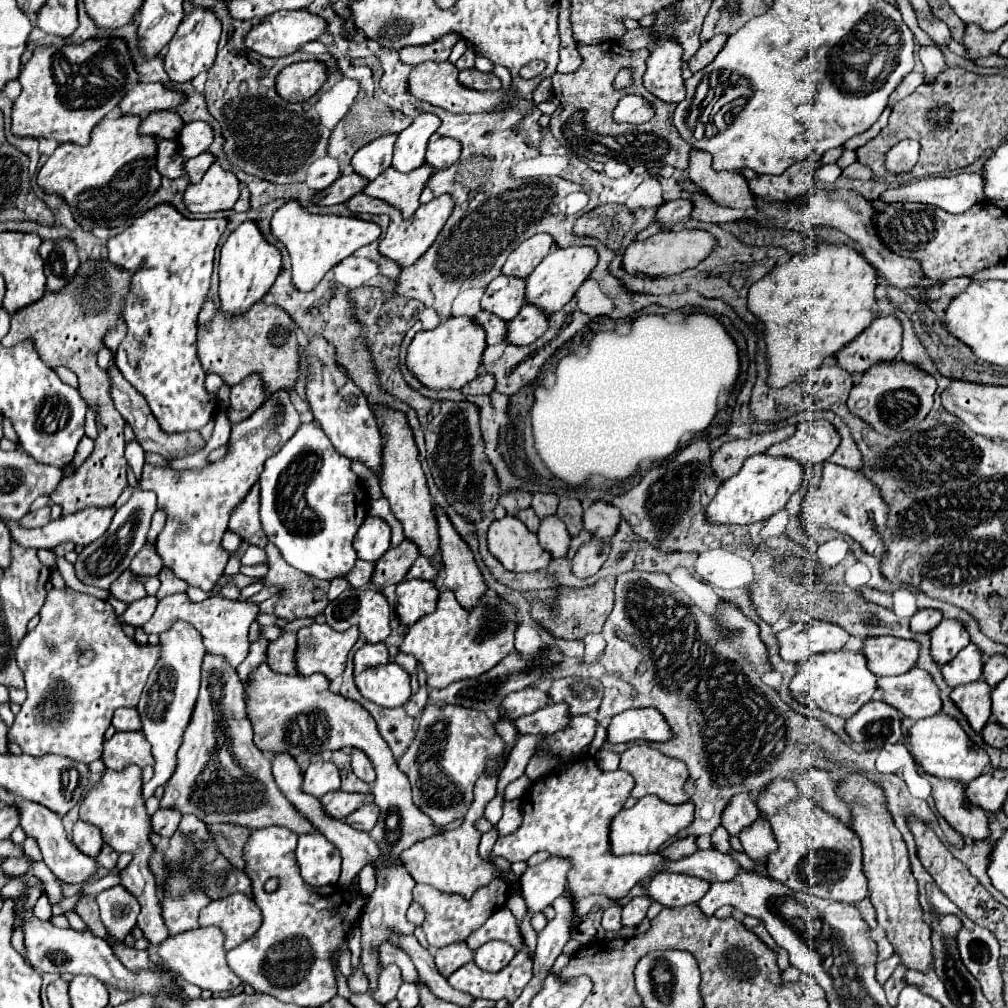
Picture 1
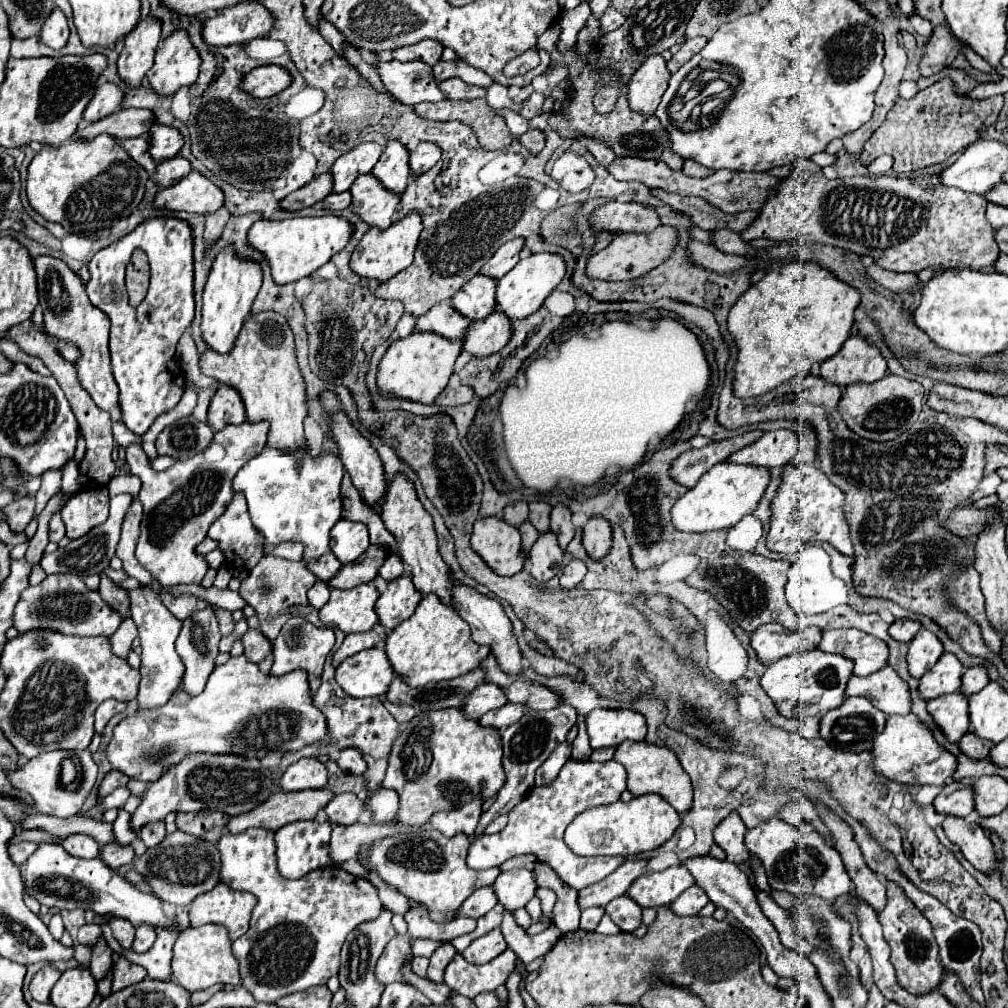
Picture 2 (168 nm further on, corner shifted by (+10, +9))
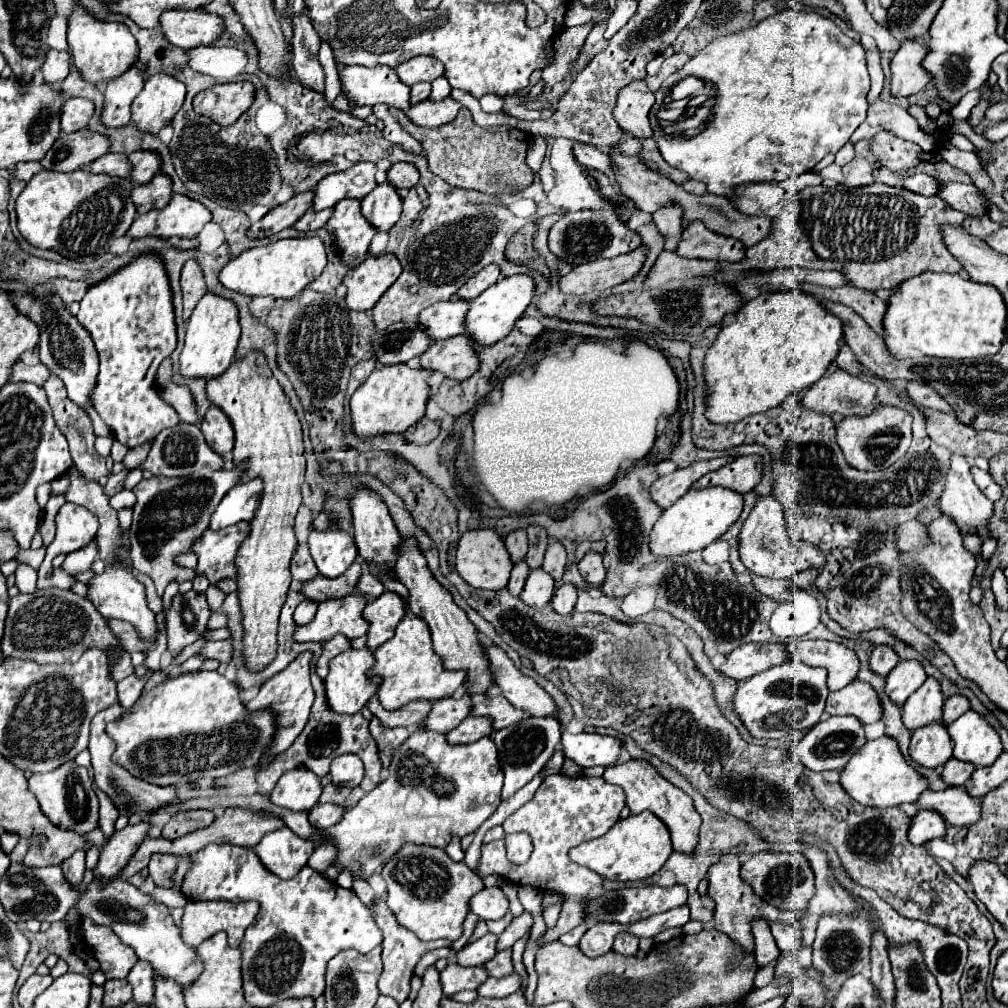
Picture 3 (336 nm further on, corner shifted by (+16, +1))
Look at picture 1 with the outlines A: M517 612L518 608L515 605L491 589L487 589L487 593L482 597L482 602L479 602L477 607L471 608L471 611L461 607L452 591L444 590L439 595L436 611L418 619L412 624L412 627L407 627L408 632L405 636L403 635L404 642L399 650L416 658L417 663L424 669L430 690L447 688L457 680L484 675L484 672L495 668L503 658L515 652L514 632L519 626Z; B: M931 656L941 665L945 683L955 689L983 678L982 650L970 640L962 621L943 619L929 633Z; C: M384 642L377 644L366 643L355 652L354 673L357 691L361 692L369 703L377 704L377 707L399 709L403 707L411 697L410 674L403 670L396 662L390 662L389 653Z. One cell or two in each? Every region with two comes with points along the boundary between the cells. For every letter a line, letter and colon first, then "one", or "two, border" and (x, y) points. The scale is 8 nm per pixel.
A: one
B: two, border (970, 643), (955, 655), (941, 665)
C: two, border (390, 662), (368, 667), (355, 677)

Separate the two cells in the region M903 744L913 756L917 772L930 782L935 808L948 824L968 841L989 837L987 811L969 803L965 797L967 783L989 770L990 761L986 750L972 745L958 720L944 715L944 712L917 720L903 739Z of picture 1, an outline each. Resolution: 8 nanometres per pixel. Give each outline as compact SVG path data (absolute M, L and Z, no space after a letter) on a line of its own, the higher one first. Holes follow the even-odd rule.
M944 712L917 720L909 729L907 737L903 739L903 744L908 747L914 762L919 763L928 775L937 776L937 779L968 783L990 767L986 750L972 745L958 720L950 715L944 715Z
M915 763L915 768L930 782L936 810L956 832L968 841L980 841L989 837L988 813L966 799L967 783L937 779L937 776L928 775L919 763Z

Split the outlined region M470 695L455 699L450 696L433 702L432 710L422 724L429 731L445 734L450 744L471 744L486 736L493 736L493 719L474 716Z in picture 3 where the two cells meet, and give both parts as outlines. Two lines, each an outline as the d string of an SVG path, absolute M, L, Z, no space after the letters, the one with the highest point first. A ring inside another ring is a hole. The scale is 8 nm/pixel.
M470 695L455 699L450 696L433 702L432 710L422 724L429 731L448 734L452 729L456 729L460 723L464 722L472 712L472 698Z
M470 715L456 729L445 734L450 744L471 744L486 736L493 736L495 723L493 719Z

